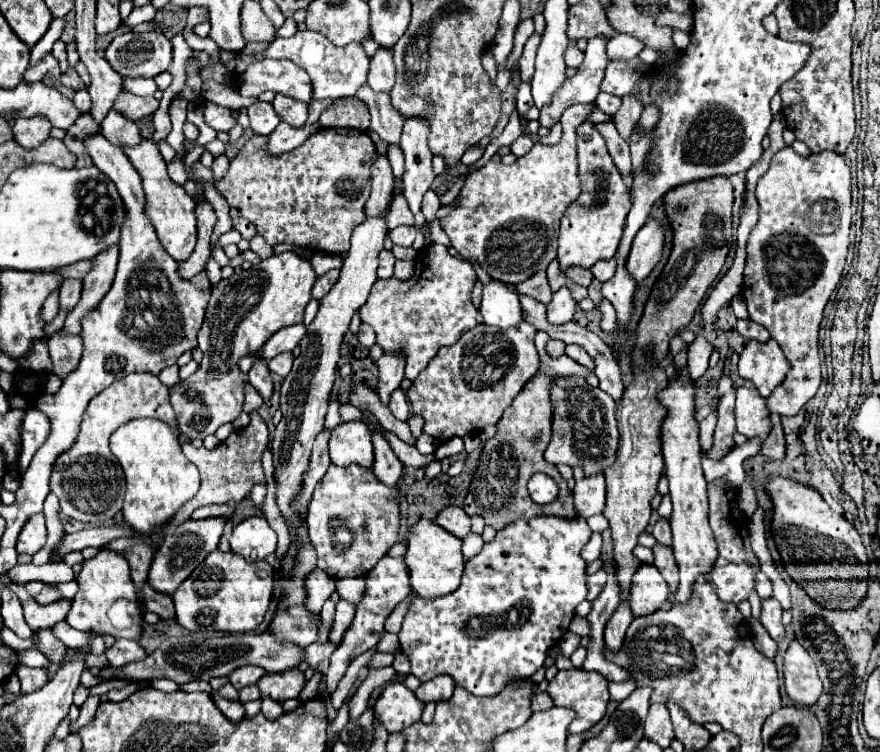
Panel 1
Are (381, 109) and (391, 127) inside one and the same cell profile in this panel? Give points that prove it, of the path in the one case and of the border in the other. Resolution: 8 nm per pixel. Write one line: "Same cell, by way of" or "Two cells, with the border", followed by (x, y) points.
Same cell, by way of (384, 118)

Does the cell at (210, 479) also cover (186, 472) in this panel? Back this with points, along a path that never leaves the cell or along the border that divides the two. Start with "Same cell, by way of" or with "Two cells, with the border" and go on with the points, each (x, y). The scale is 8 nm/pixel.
Two cells, with the border (177, 511), (181, 509), (183, 504), (194, 498), (200, 488), (200, 472), (185, 456), (182, 449), (183, 440)

